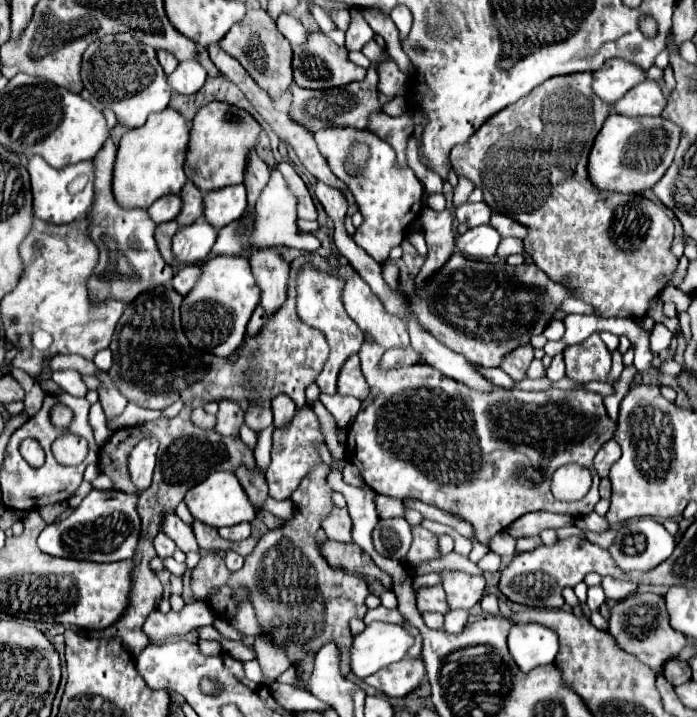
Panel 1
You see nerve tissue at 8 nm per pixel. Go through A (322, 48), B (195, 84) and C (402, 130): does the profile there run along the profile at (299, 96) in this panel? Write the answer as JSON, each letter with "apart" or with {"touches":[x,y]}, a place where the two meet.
{"A":{"touches":[330,87]},"B":"apart","C":{"touches":[370,116]}}

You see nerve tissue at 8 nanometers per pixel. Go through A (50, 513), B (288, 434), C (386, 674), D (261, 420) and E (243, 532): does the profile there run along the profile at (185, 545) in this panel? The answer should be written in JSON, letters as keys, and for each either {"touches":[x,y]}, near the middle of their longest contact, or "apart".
{"A":"apart","B":"apart","C":"apart","D":"apart","E":"apart"}

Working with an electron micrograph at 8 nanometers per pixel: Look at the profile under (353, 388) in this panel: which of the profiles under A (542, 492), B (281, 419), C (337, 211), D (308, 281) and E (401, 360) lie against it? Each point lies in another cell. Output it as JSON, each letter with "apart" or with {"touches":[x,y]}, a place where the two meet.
{"A":{"touches":[365,377]},"B":"apart","C":"apart","D":{"touches":[341,368]},"E":"apart"}

